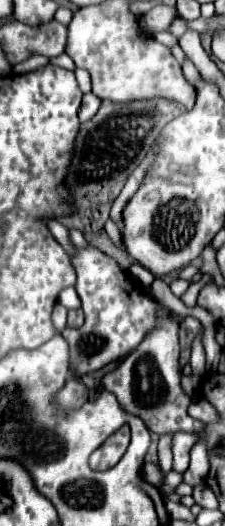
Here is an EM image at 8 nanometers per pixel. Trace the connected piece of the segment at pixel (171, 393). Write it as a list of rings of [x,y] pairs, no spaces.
[[[161,321],[161,325],[145,337],[145,341],[133,349],[127,357],[121,359],[121,363],[107,371],[105,377],[101,379],[103,387],[111,393],[115,393],[119,405],[123,407],[125,413],[141,417],[141,421],[149,427],[149,431],[157,435],[165,433],[193,433],[201,435],[197,443],[191,449],[191,465],[183,473],[185,483],[197,485],[205,481],[209,473],[209,455],[207,455],[207,435],[205,435],[205,423],[193,419],[187,413],[187,407],[191,403],[189,395],[181,387],[181,363],[179,363],[179,339],[177,339],[177,323],[175,321]]]

